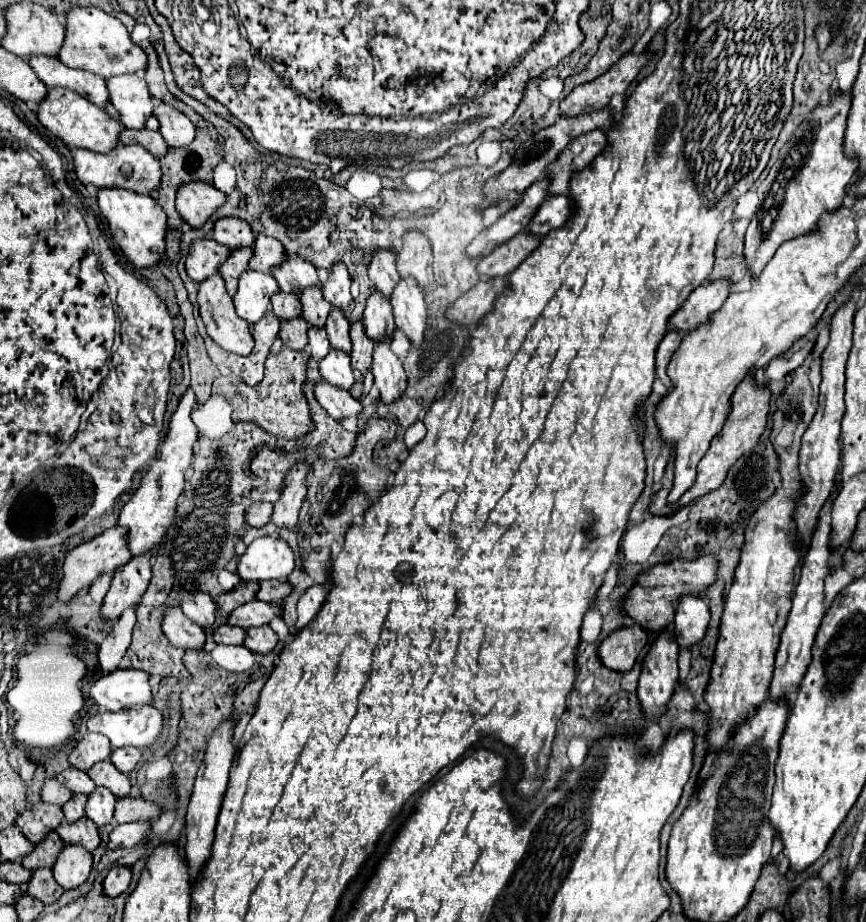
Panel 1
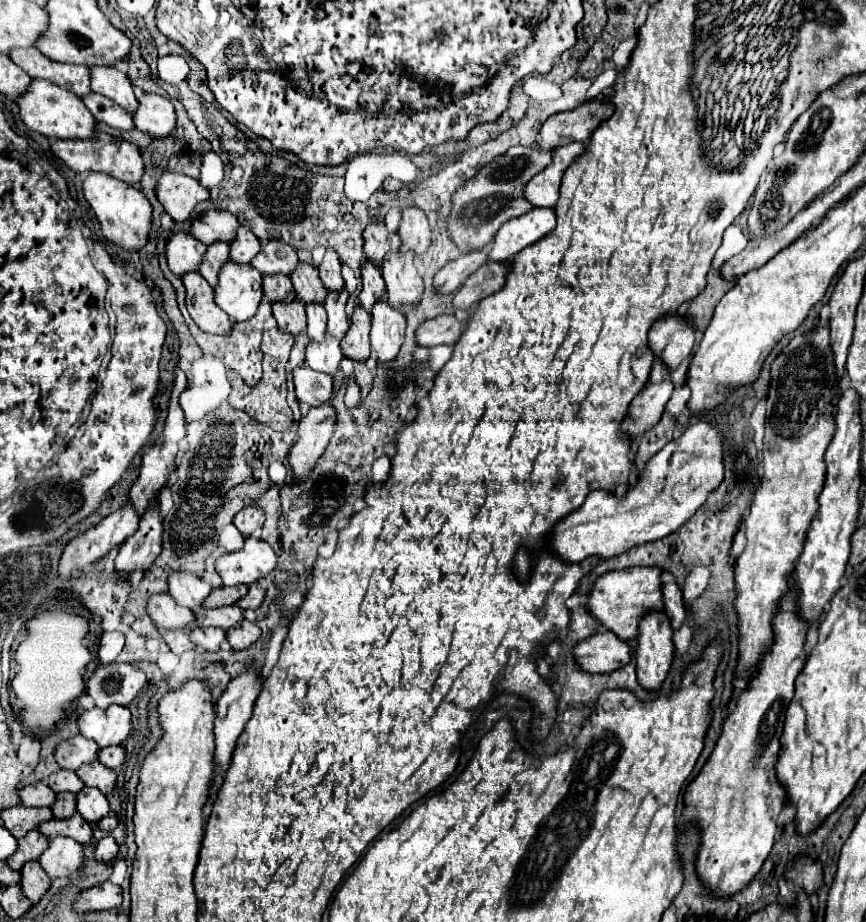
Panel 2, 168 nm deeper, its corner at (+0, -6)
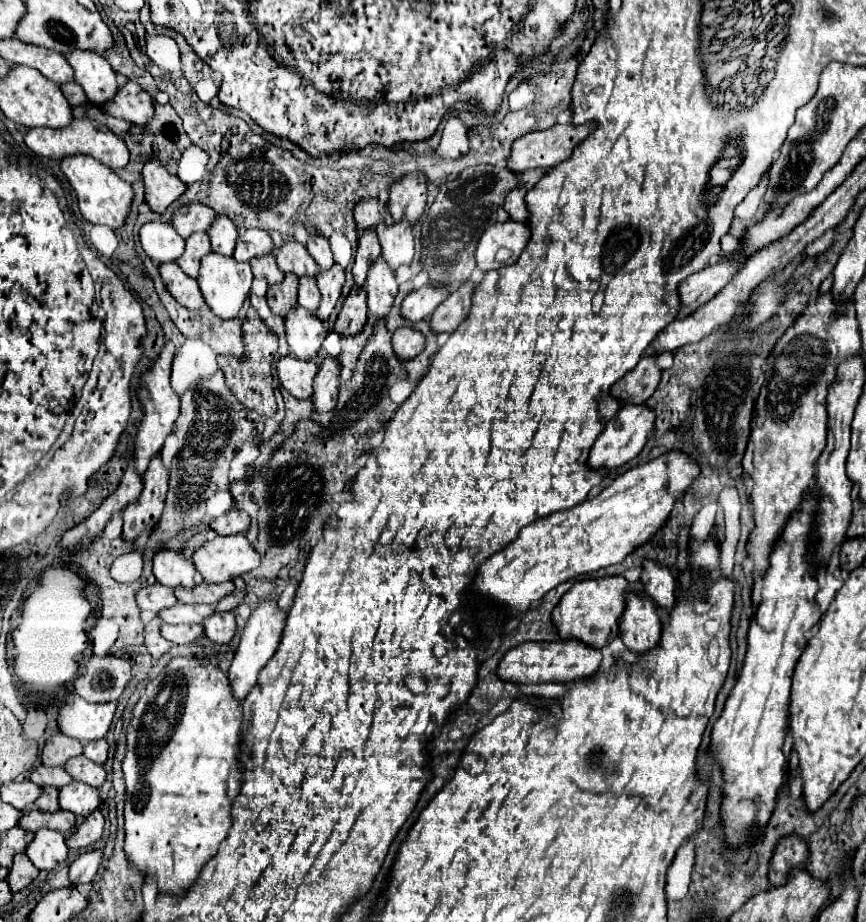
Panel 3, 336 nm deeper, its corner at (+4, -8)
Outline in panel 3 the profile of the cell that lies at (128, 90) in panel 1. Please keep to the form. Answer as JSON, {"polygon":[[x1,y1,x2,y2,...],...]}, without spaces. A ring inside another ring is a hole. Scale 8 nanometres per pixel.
{"polygon":[[72,51,66,59,74,67,76,83,86,91,88,99,94,103,104,103,116,95,116,73,102,55,94,51]]}

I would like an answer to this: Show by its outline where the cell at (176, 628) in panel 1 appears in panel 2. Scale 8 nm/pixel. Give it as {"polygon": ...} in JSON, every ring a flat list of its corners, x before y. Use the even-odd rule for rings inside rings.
{"polygon":[[160,593,160,595,152,595,148,599,148,615,152,617,152,621,158,627,164,629,184,629,188,625,194,623,194,613,188,607,178,605,172,595,168,593]]}

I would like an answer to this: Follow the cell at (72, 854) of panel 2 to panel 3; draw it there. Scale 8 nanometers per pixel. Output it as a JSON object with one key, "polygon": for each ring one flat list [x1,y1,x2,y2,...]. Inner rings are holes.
{"polygon":[[40,829,34,835,34,841,30,843,30,847,26,849,26,855,30,857,34,867,38,867,40,871,52,871,60,863,66,861,68,851,70,849,68,849,66,837,62,833,50,831,50,829]]}

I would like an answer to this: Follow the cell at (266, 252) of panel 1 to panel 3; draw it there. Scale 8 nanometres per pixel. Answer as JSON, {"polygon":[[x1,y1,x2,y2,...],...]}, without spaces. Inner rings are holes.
{"polygon":[[218,215,218,219,214,221,208,235,212,241,214,253,232,257,232,253,236,249,236,241,238,241,238,229,226,215]]}

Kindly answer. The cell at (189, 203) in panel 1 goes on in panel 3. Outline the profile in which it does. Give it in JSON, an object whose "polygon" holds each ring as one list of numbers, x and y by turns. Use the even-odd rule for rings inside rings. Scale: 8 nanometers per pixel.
{"polygon":[[156,159,144,165,142,175,146,187,146,203,156,213,164,213,186,191,186,185,176,175,168,173,166,167]]}

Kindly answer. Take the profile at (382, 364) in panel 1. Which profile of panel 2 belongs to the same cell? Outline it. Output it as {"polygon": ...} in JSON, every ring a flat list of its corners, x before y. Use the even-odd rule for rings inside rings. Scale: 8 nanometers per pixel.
{"polygon":[[380,297,374,303,370,315,372,315,370,341,372,341,372,349,378,355,378,361,396,359,400,345,404,341,404,329,406,329,404,313,392,309,386,297]]}

